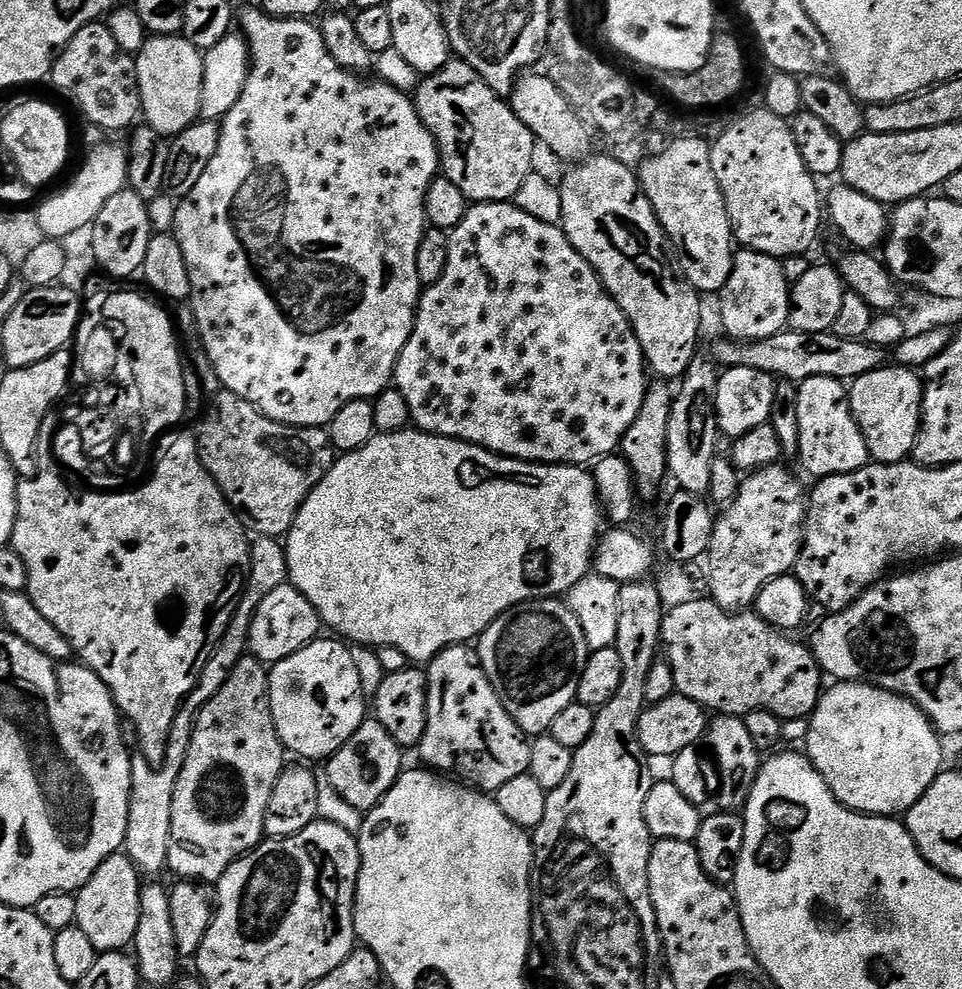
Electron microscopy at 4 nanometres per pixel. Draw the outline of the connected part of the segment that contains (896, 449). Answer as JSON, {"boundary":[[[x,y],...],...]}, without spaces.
{"boundary":[[[885,366],[882,368],[875,368],[870,374],[862,374],[856,380],[851,381],[850,391],[848,393],[848,400],[852,404],[852,413],[858,422],[858,426],[862,430],[862,434],[866,438],[866,446],[868,447],[868,455],[875,463],[878,464],[899,464],[907,461],[912,455],[912,447],[916,445],[916,435],[920,429],[920,407],[922,406],[922,398],[924,397],[924,386],[921,377],[917,375],[913,369],[899,366]]]}

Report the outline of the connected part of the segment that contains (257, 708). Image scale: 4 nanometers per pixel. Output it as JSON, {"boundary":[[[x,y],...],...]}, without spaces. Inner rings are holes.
{"boundary":[[[245,654],[240,659],[238,666],[234,666],[231,678],[226,682],[226,686],[222,686],[222,690],[218,690],[218,694],[214,694],[214,698],[210,698],[210,702],[206,702],[206,706],[200,711],[200,716],[196,719],[196,729],[192,735],[190,742],[190,750],[186,754],[186,762],[182,766],[182,774],[178,774],[178,782],[174,786],[174,810],[172,811],[172,821],[170,822],[170,854],[168,855],[168,868],[177,872],[177,877],[186,880],[198,880],[201,882],[218,882],[222,878],[222,874],[226,874],[226,870],[239,860],[240,857],[251,852],[257,844],[265,839],[264,819],[266,818],[266,806],[270,802],[270,794],[274,790],[274,786],[278,782],[280,773],[286,767],[286,749],[280,743],[276,727],[274,726],[274,718],[270,714],[270,702],[268,701],[268,673],[269,669],[266,665],[257,660],[251,654]]]}

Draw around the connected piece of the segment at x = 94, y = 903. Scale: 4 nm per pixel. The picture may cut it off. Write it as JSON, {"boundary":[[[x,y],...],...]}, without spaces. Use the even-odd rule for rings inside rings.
{"boundary":[[[117,854],[106,858],[106,862],[102,862],[102,866],[98,866],[98,870],[94,870],[90,882],[83,884],[79,892],[75,893],[78,906],[75,927],[80,928],[82,934],[86,934],[86,938],[90,938],[90,942],[94,942],[97,953],[119,952],[127,949],[127,944],[129,947],[135,941],[138,930],[141,887],[142,874],[136,869],[134,862],[127,854]]]}

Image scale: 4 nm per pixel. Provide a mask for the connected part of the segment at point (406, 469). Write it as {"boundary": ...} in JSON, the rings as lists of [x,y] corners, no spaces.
{"boundary":[[[405,430],[382,432],[372,437],[366,446],[337,455],[330,470],[310,490],[306,502],[298,510],[290,526],[284,549],[288,559],[288,583],[307,598],[320,615],[325,629],[333,628],[337,637],[356,646],[394,646],[406,654],[409,661],[427,662],[453,644],[467,645],[475,641],[506,610],[528,600],[563,597],[575,584],[581,584],[594,564],[594,553],[602,535],[602,509],[596,494],[596,481],[591,471],[575,464],[533,464],[531,460],[513,460],[488,452],[477,444],[455,440],[449,436],[434,436],[430,432]]]}

